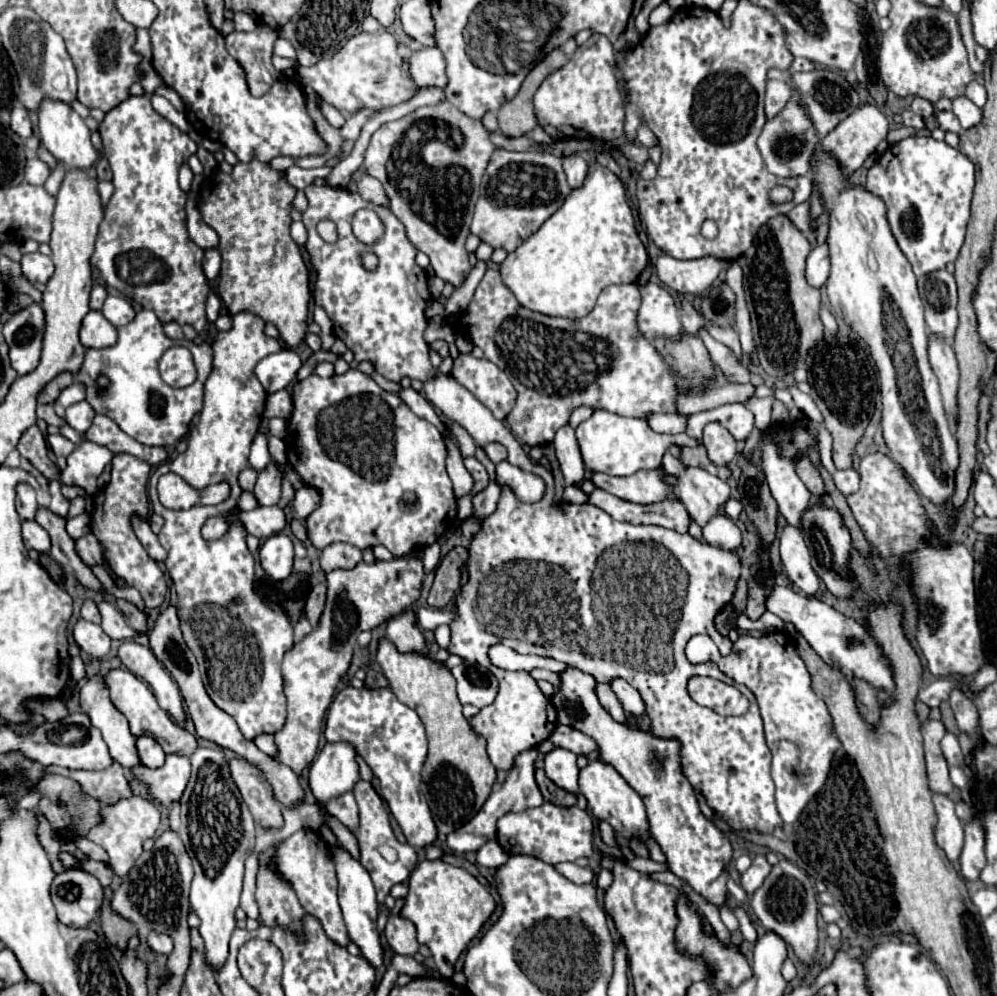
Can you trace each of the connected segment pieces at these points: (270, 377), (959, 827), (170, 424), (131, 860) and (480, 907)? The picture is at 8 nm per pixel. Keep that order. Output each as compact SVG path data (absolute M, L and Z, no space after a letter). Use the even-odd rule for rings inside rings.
M284 348L282 352L262 358L256 364L254 374L264 386L264 390L272 394L272 392L288 388L296 380L296 372L300 370L300 364L302 364L300 356L294 350Z
M936 794L934 804L936 804L936 818L938 818L936 842L946 852L950 862L954 862L954 860L958 860L958 856L962 852L964 824L958 820L958 816L954 812L954 802L948 796Z
M140 310L130 324L118 328L116 346L102 348L102 350L94 350L94 348L86 350L82 368L74 378L76 382L86 386L86 402L94 408L94 412L112 418L128 436L132 436L134 440L146 446L174 446L178 440L186 436L186 432L190 430L190 424L202 410L204 380L208 378L210 370L212 370L210 344L204 342L196 346L194 342L188 342L188 340L170 340L164 334L164 328L156 318L156 314L152 310ZM170 346L186 346L192 352L194 364L198 370L198 380L192 386L172 388L160 378L158 360L162 352L168 350ZM98 374L106 374L110 378L110 388L104 394L98 394L96 390ZM154 388L160 388L162 394L166 394L166 398L160 394L160 390L154 390ZM150 414L154 418L150 418Z
M132 796L132 798L116 802L114 806L102 806L102 818L104 818L102 824L92 828L86 838L100 844L108 852L108 856L110 856L108 866L112 868L112 872L116 876L120 876L124 880L128 876L128 872L132 870L132 866L136 864L136 860L140 858L140 854L144 852L142 844L148 838L154 838L154 834L160 826L160 812L150 800Z
M424 860L410 874L410 890L400 914L414 922L418 942L430 948L436 970L442 972L444 978L450 978L458 956L464 952L468 942L480 932L482 924L488 920L494 908L494 898L472 874L442 860Z

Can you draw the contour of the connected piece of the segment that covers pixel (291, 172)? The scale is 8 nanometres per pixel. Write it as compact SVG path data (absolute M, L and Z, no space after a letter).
M290 166L286 170L286 178L288 182L298 188L298 190L304 190L306 186L310 186L316 178L326 178L330 172L332 172L334 166L322 166L322 168L314 168L314 170L306 170L306 168L300 168L300 166Z

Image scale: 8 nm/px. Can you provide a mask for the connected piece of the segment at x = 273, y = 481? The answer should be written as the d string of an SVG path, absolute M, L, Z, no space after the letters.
M274 462L266 470L262 470L262 474L258 474L252 494L260 506L276 506L278 504L280 480L282 480L282 472L276 468Z

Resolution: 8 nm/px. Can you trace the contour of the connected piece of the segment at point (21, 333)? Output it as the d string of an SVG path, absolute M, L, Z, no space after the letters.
M30 304L4 324L4 338L10 346L14 370L22 376L32 372L42 356L46 314L40 304Z

